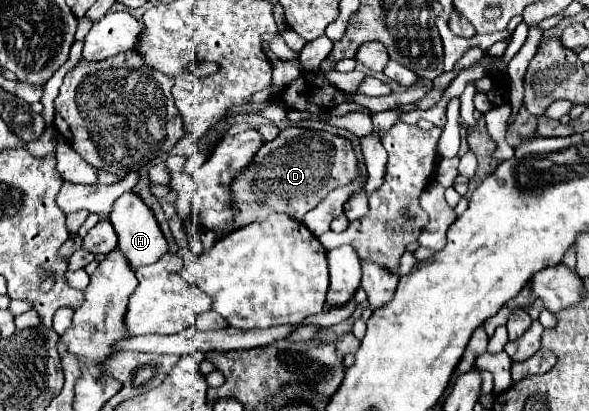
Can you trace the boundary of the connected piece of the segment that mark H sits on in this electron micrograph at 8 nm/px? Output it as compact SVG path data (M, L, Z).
M132 191L120 195L116 201L114 201L114 207L112 207L112 213L110 213L110 223L118 235L118 249L120 253L126 257L128 265L132 271L144 267L144 265L152 265L156 263L166 251L168 251L168 245L166 245L166 239L152 215L152 211L142 203L140 197L136 197Z

